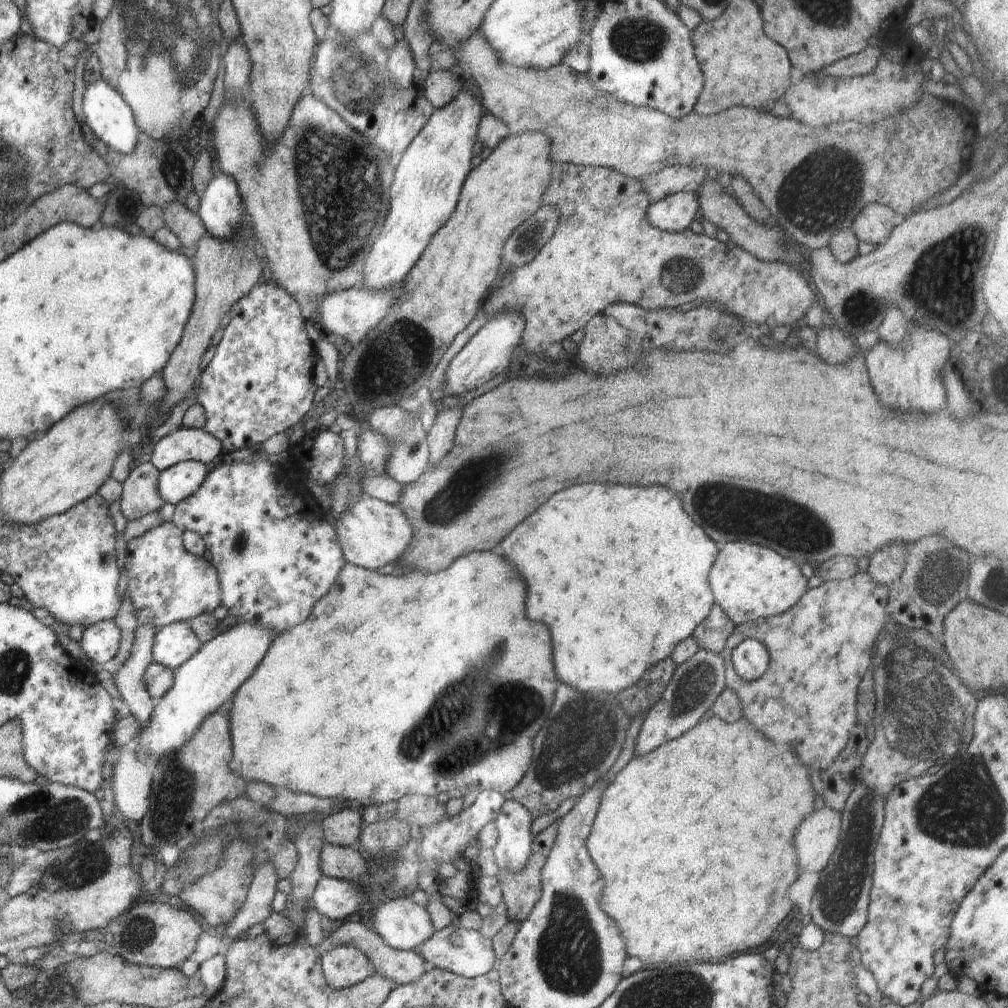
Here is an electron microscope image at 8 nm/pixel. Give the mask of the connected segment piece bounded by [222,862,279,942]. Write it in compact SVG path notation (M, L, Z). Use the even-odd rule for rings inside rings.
M272 862L259 864L259 868L253 874L244 906L236 913L236 916L227 924L222 942L233 941L255 924L260 924L272 914L272 901L278 891L276 870Z

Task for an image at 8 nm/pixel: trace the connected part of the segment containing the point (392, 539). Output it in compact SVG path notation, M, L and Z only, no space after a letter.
M359 493L352 497L342 518L333 519L333 523L345 562L370 570L400 561L414 534L412 524L397 505Z

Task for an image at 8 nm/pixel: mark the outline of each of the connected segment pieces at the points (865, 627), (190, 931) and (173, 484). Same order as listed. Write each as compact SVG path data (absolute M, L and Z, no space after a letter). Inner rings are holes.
M860 572L844 580L824 581L802 594L788 612L737 624L728 637L728 642L756 638L764 642L770 654L770 666L766 674L758 680L746 682L732 670L730 660L726 660L726 687L736 692L744 708L744 718L774 744L790 744L798 760L810 770L826 770L844 750L850 730L856 726L856 686L864 678L866 668L870 668L872 648L880 642L885 624L890 620L887 612L889 592L888 586L874 584L868 572Z
M144 901L132 906L126 915L110 923L112 945L118 955L130 964L178 969L196 950L202 926L191 911L173 908L168 903Z
M184 461L163 470L158 476L158 492L164 503L178 504L192 496L206 480L210 467L196 461Z

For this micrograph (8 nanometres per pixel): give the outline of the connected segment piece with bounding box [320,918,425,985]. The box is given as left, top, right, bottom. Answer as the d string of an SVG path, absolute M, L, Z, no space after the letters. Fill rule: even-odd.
M358 918L349 919L337 924L337 928L333 930L328 936L324 937L322 944L320 944L320 949L323 954L338 948L338 946L354 946L358 948L366 958L370 961L376 974L392 980L396 985L410 984L410 982L416 982L420 976L424 975L424 958L418 954L415 950L400 950L395 948L390 948L389 944L386 944L375 931L369 930L364 924L360 922Z

